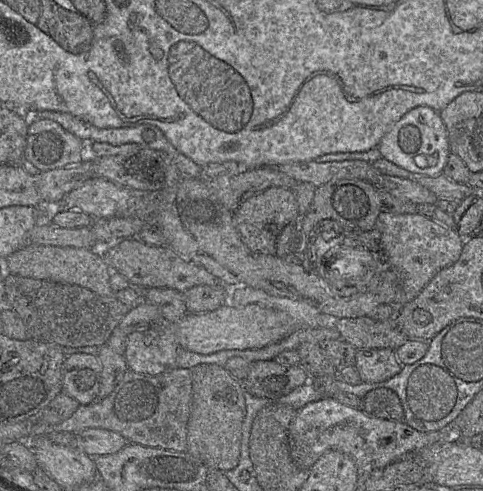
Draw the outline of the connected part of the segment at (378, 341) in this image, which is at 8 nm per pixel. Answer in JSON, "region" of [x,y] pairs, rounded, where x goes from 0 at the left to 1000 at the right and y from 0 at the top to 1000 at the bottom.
{"region":[[[764,644],[708,648],[696,654],[694,670],[704,690],[737,711],[822,711],[845,688],[820,666],[816,648],[797,654],[772,652]]]}

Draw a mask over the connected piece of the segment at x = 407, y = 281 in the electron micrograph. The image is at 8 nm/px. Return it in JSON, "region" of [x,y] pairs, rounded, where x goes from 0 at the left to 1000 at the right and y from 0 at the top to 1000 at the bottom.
{"region":[[[791,432],[778,448],[776,466],[787,475],[789,507],[801,519],[810,544],[824,556],[826,585],[814,617],[820,635],[855,611],[907,554],[950,527],[963,493],[940,464],[921,462],[863,434]]]}

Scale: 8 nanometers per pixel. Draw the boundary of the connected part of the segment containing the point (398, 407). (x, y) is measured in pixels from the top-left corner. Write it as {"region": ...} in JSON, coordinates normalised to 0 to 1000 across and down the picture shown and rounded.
{"region":[[[801,790],[770,794],[749,809],[745,835],[766,849],[834,857],[836,837],[822,802]]]}

